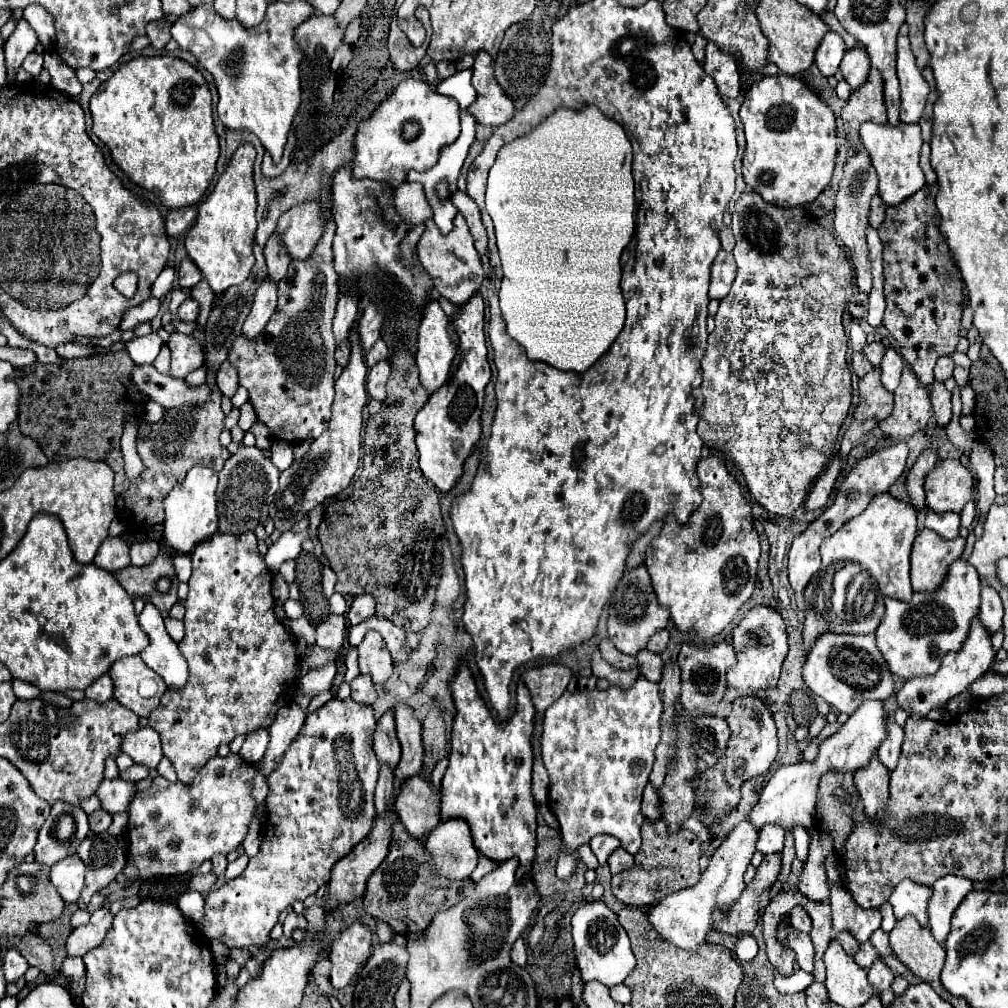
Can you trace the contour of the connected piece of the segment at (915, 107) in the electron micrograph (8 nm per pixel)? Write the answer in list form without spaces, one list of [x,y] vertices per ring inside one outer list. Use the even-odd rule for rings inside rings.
[[[904,23],[898,33],[898,79],[900,79],[900,93],[902,93],[902,107],[900,119],[902,123],[918,123],[926,105],[926,97],[930,93],[928,83],[924,81],[920,69],[916,67],[910,39],[908,39],[908,25]]]

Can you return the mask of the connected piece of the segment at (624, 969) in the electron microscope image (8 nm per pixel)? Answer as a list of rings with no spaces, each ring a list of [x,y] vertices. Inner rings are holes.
[[[592,901],[582,905],[572,917],[572,937],[576,951],[576,965],[582,973],[582,981],[598,981],[606,987],[616,987],[626,981],[626,977],[636,967],[636,957],[630,947],[630,939],[624,927],[618,923],[616,915],[602,903]]]

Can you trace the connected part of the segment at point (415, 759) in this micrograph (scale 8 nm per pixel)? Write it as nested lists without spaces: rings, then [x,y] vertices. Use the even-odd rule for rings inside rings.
[[[396,705],[394,707],[394,721],[396,721],[396,733],[398,741],[402,745],[402,759],[400,765],[394,771],[394,795],[398,793],[398,785],[412,777],[418,775],[422,769],[422,759],[424,759],[424,747],[422,747],[422,727],[420,721],[412,715],[412,707],[408,705]]]

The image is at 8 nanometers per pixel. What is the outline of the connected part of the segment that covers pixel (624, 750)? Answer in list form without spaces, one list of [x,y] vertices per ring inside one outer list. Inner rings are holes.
[[[638,677],[632,689],[608,687],[606,691],[588,691],[588,693],[570,693],[566,691],[544,717],[542,733],[542,759],[550,775],[550,809],[560,821],[564,850],[558,858],[556,875],[567,879],[575,873],[578,860],[570,855],[580,845],[590,843],[596,835],[612,835],[620,839],[620,847],[630,855],[636,855],[640,849],[640,827],[644,823],[640,803],[642,791],[648,785],[648,777],[654,763],[654,749],[660,741],[660,715],[662,701],[658,695],[658,685]]]

